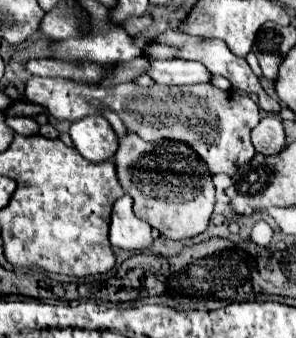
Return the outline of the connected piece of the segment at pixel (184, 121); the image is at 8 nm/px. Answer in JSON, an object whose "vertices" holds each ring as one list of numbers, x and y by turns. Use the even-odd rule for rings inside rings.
{"vertices":[[30,77,26,83,26,99,30,103,36,103,48,111,48,115,60,119,60,121,76,121,86,115,98,115,102,109,112,109,118,113,118,117,124,121,126,129,138,133,146,141,156,139,176,139,186,141,204,157,204,161,210,165,212,173,226,173,234,175,240,165,250,161,254,157,254,145,250,141,250,131,260,123,258,105,248,97,240,95,238,91,222,91,214,85,186,85,186,87,140,87,134,81,114,85,114,87,96,87,96,85,80,85,76,81,68,79,48,79,48,77]]}

